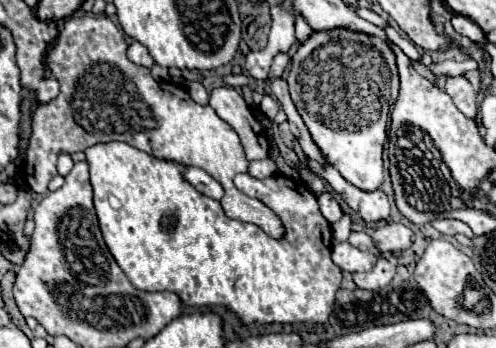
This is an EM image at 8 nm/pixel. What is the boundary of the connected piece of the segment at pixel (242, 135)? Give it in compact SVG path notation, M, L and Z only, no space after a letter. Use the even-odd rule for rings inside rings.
M232 86L214 88L208 96L208 104L224 122L228 122L236 130L248 162L268 156L270 152L268 136L260 122L248 110L242 94L236 92L236 88Z

